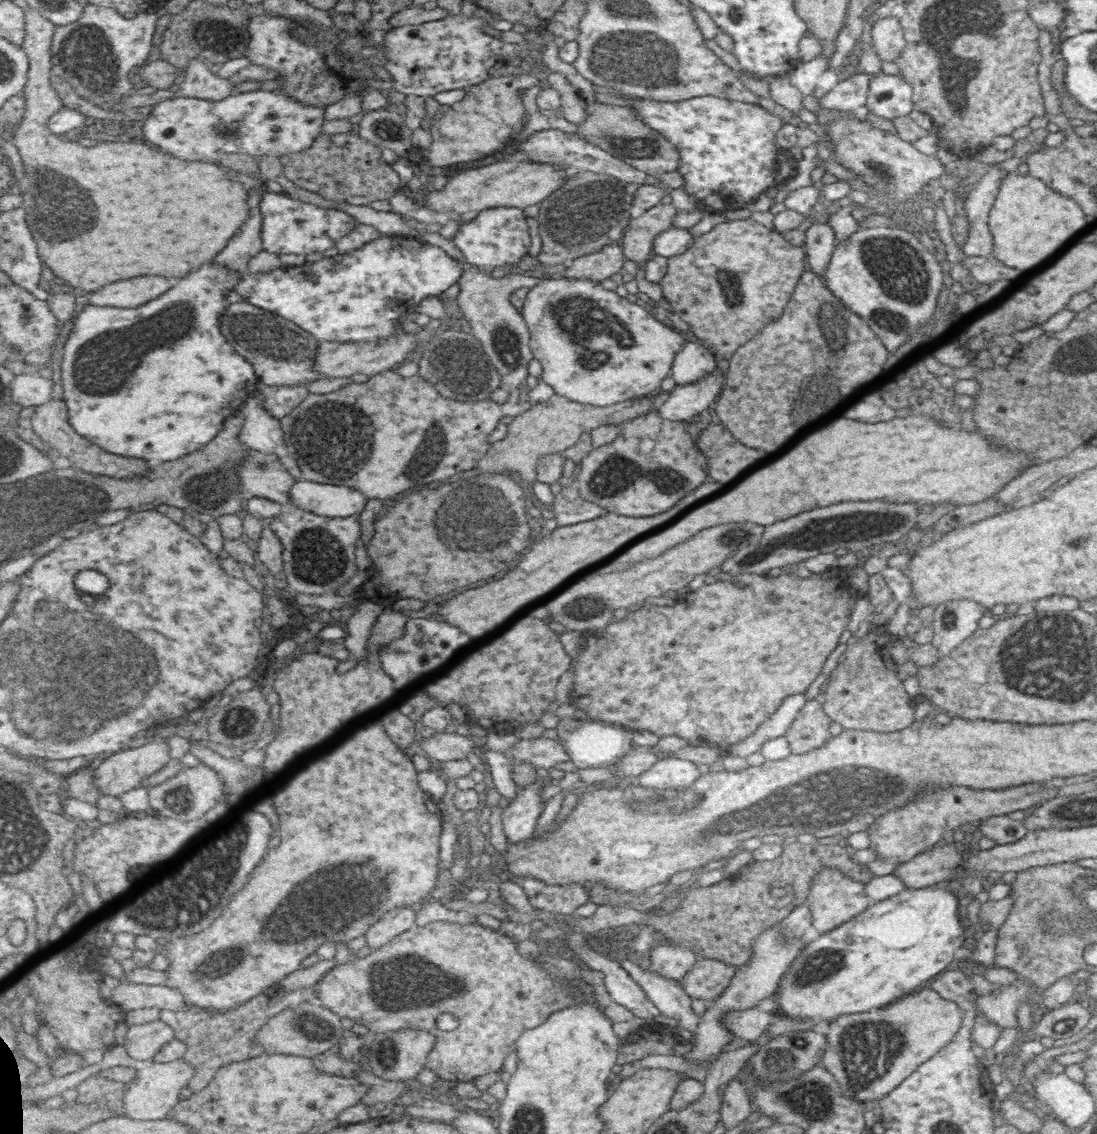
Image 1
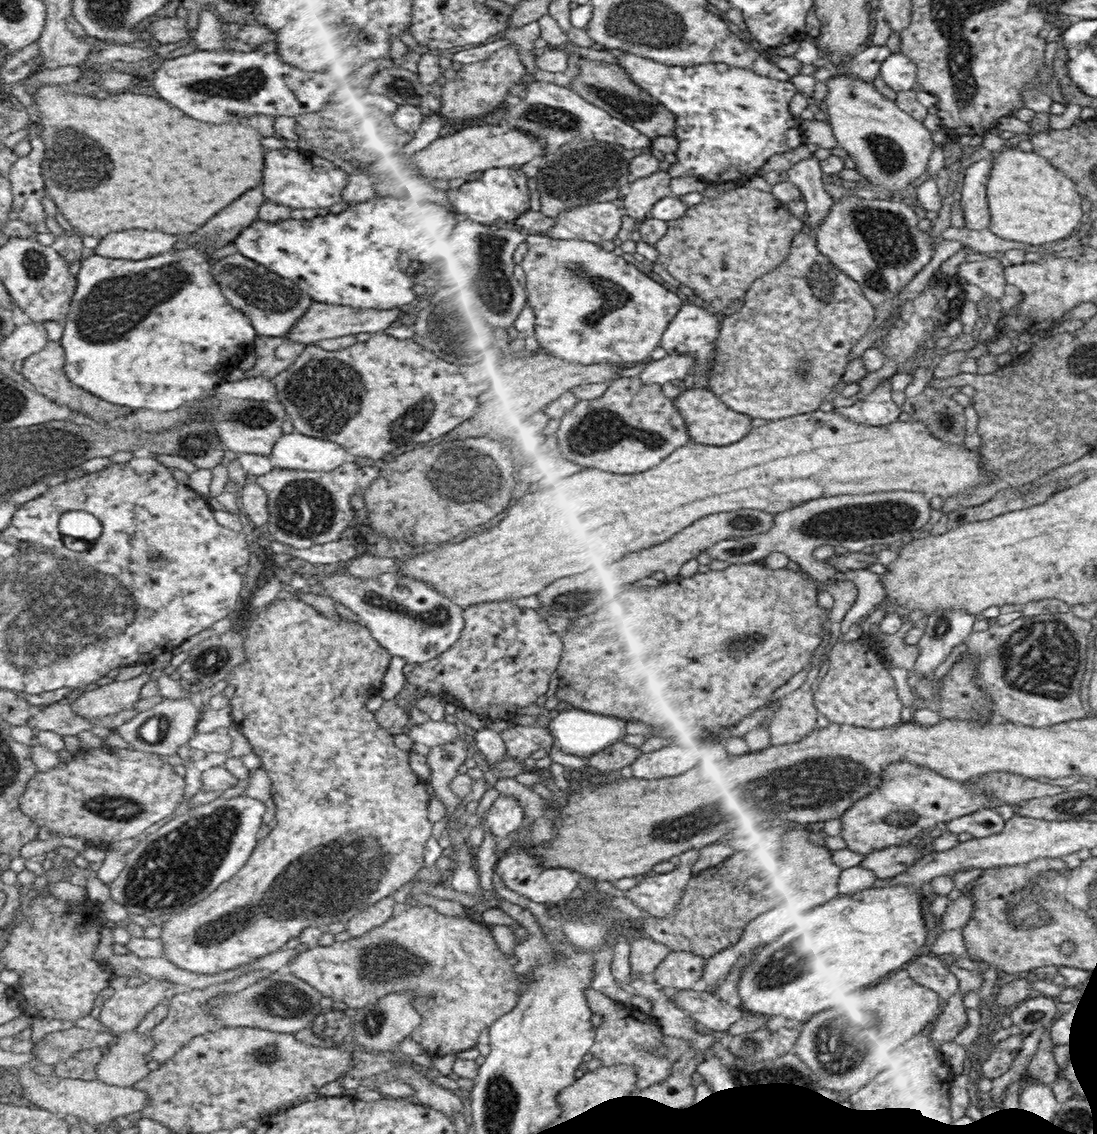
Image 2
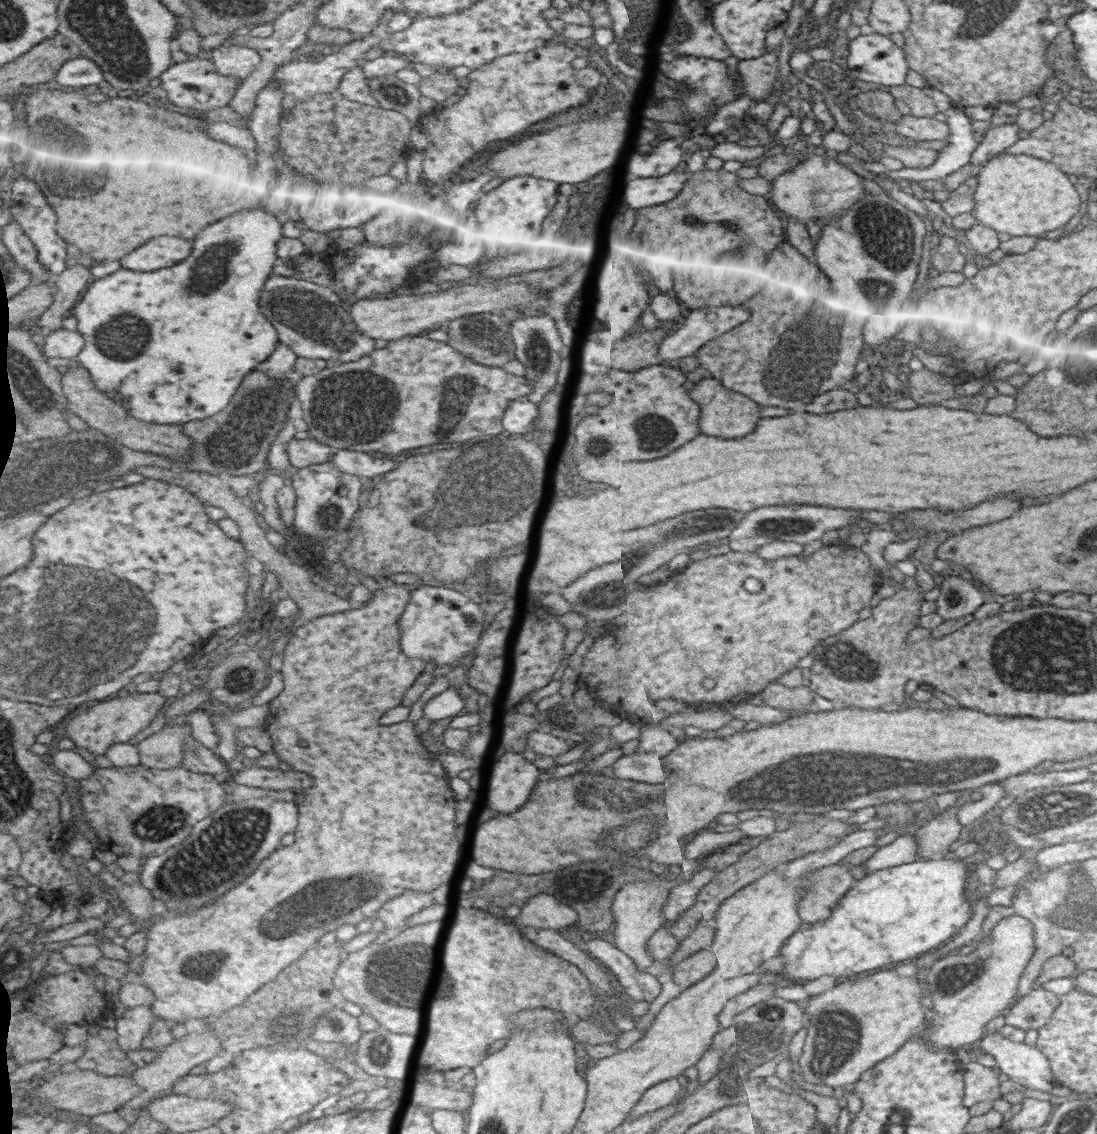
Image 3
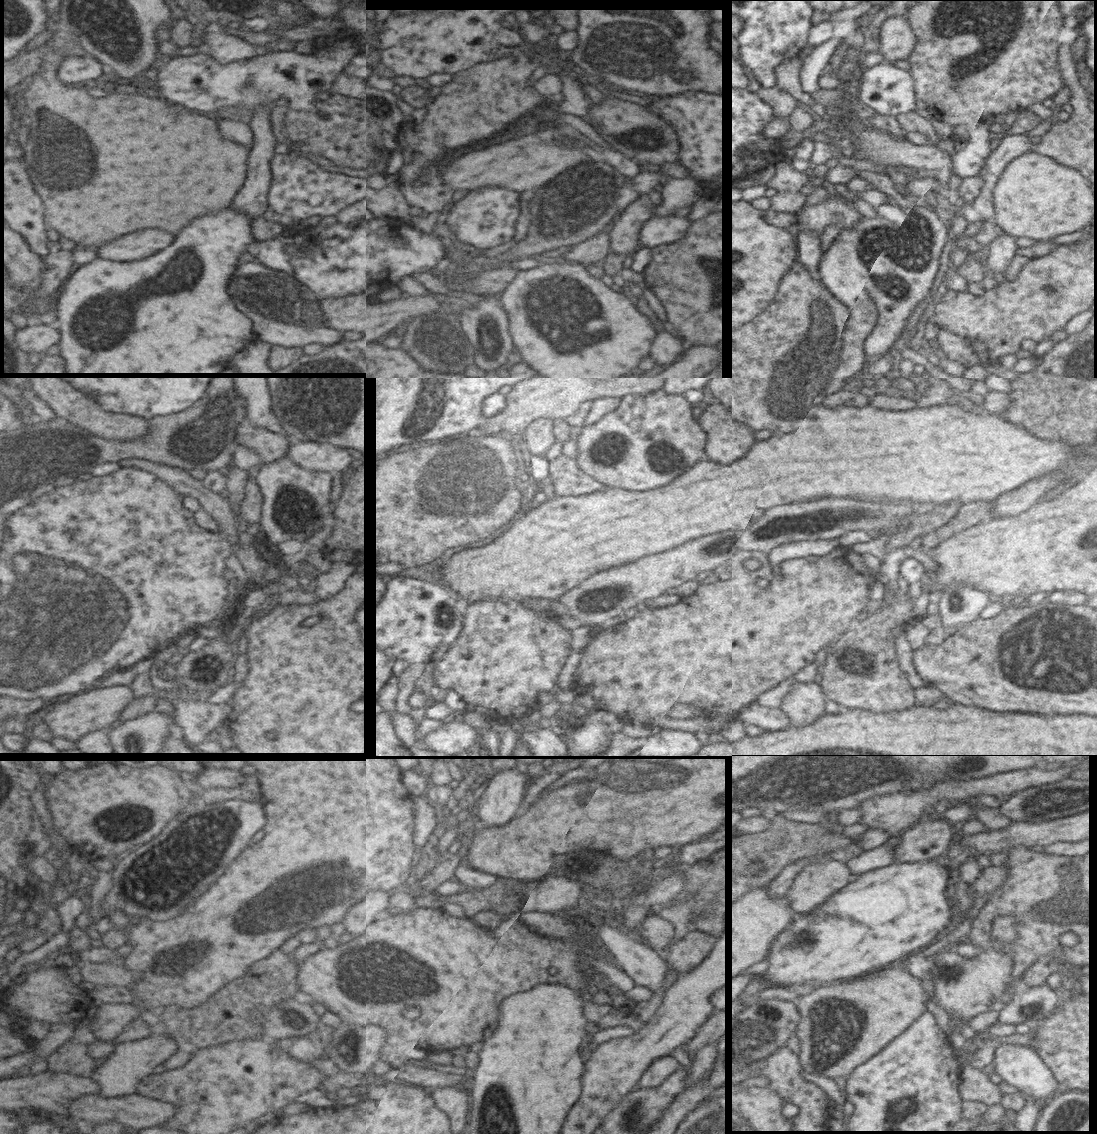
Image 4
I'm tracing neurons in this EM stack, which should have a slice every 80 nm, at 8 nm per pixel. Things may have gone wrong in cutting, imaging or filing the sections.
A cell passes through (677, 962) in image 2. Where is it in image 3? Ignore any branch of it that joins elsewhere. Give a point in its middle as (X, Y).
(689, 970)

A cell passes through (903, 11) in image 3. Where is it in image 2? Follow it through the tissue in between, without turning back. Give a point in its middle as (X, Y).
(894, 6)

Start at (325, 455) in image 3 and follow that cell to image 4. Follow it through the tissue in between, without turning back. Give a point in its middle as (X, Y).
(271, 447)

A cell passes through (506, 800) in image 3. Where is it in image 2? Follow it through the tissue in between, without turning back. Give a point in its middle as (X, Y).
(507, 816)

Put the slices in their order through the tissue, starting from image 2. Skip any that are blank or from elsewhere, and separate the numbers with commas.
2, 1, 4, 3

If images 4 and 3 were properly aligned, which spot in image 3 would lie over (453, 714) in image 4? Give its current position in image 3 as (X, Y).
(480, 722)

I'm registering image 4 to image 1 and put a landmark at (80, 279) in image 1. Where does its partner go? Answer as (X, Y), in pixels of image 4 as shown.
(82, 230)

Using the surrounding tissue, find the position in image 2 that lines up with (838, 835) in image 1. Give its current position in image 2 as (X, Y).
(818, 821)

